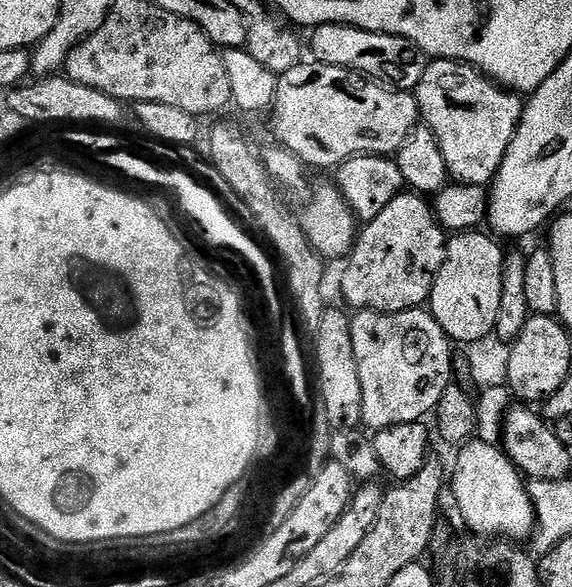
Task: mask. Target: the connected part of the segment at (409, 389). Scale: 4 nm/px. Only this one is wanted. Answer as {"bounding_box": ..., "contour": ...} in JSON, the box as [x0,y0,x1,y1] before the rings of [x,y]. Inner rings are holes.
{"bounding_box":[351,307,454,432],"contour":[[[424,307],[406,309],[402,313],[357,310],[351,316],[354,357],[358,361],[358,377],[362,381],[362,423],[373,432],[390,425],[406,425],[421,422],[436,410],[442,392],[454,382],[452,375],[452,350],[454,344],[438,325],[431,310]]]}

